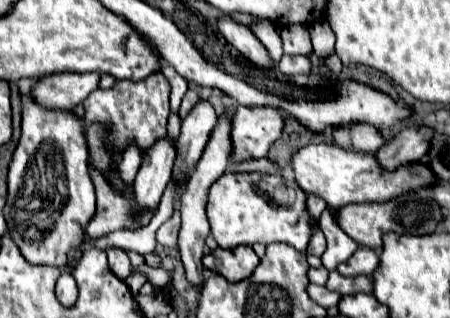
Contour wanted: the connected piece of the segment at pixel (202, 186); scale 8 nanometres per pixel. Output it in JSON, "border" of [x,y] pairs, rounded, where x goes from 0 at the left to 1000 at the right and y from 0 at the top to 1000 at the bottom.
{"border":[[[504,340],[487,371],[482,390],[473,403],[473,428],[464,428],[464,453],[451,472],[447,503],[438,509],[438,528],[429,528],[429,541],[420,547],[416,566],[416,591],[411,610],[402,616],[402,730],[398,730],[398,786],[402,786],[402,818],[411,830],[411,862],[416,881],[433,899],[442,899],[451,887],[447,849],[447,811],[451,811],[451,774],[456,774],[456,748],[464,742],[464,698],[456,679],[456,629],[464,610],[464,579],[478,579],[487,566],[491,547],[500,547],[500,528],[509,516],[513,497],[513,472],[518,472],[518,447],[509,434],[509,403],[518,384],[518,340]]]}

